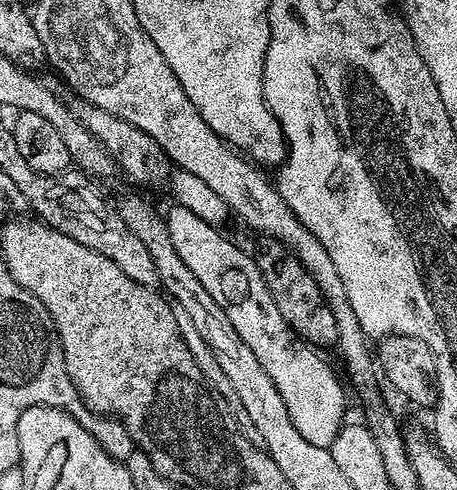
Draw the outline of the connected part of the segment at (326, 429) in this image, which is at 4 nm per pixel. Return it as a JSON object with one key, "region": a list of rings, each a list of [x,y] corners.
{"region":[[[174,204],[172,208],[170,213],[164,214],[164,219],[167,235],[171,235],[171,244],[175,246],[179,259],[187,263],[195,279],[199,279],[199,283],[203,283],[203,288],[210,293],[211,299],[223,307],[239,339],[251,347],[263,371],[271,375],[271,383],[275,383],[283,403],[287,403],[291,423],[299,427],[299,435],[303,435],[307,443],[331,446],[346,420],[346,386],[343,381],[341,386],[332,367],[317,354],[320,352],[309,342],[302,341],[287,319],[279,315],[279,307],[275,307],[275,299],[271,299],[271,291],[267,291],[267,283],[263,283],[256,260],[250,254],[248,257],[235,242],[228,241],[218,226],[203,223],[195,211],[187,211],[187,207],[179,204]]]}

